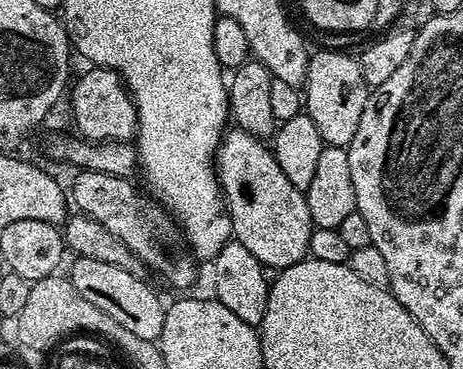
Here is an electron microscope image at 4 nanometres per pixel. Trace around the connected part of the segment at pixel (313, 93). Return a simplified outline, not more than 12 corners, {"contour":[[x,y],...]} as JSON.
{"contour":[[353,55],[309,57],[302,102],[327,145],[347,148],[369,93]]}

